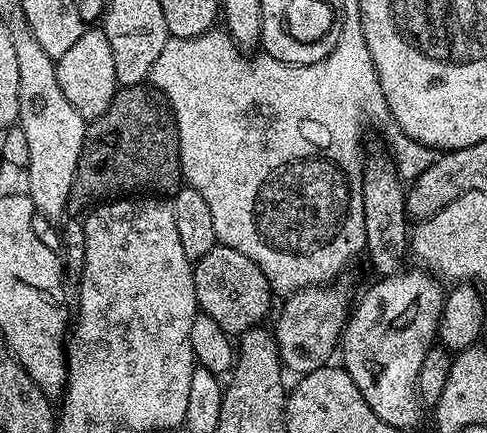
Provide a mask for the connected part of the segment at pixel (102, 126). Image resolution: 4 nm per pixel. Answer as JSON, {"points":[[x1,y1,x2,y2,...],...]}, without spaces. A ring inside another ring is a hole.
{"points":[[126,85,118,88,103,116,88,122,68,212,81,215,98,203,126,195,172,195,182,185,179,131,168,99,160,89]]}

